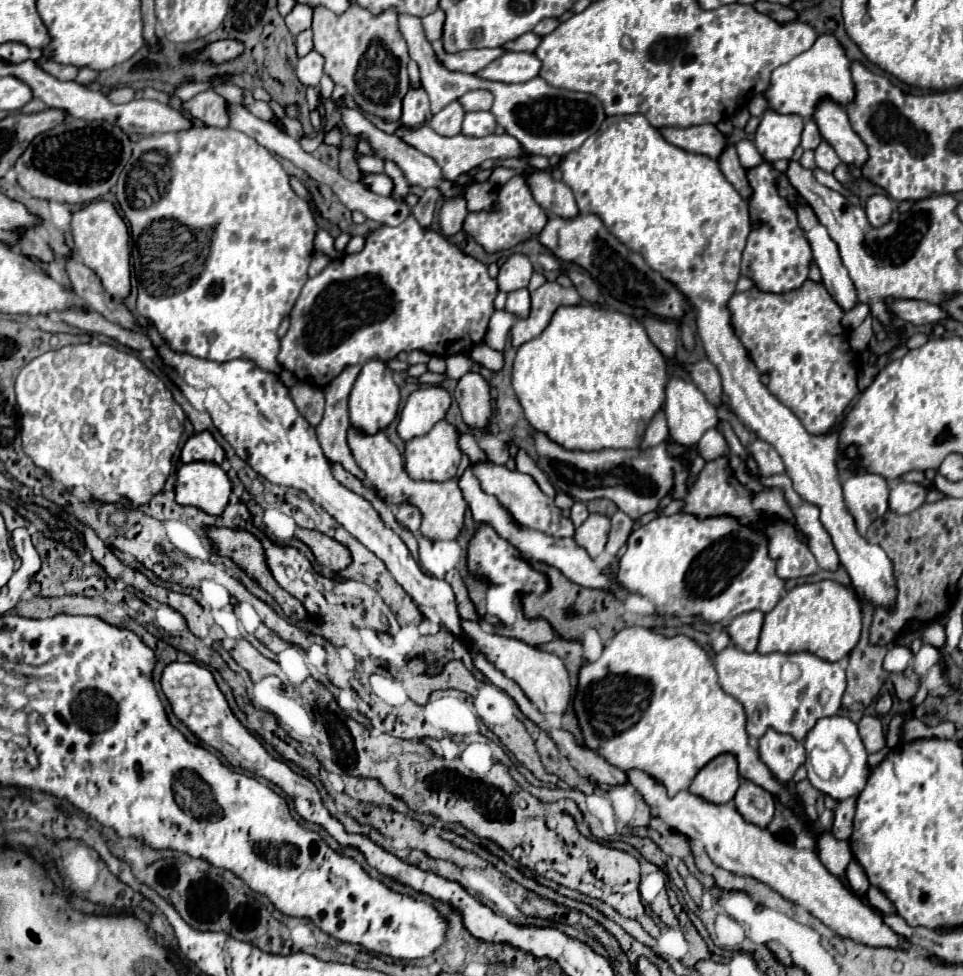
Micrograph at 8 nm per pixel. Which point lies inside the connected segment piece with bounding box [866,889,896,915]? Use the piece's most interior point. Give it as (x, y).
(875, 898)

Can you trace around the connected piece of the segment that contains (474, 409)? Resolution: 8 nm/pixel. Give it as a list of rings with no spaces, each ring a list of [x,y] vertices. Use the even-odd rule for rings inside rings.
[[[466,373],[458,379],[454,397],[460,405],[462,417],[466,421],[466,425],[470,427],[486,427],[492,415],[492,407],[490,407],[490,387],[486,383],[486,379],[480,373]]]

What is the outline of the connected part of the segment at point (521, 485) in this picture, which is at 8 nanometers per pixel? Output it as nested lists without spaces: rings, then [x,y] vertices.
[[[478,461],[478,463],[470,463],[470,469],[474,473],[474,477],[480,481],[480,487],[484,493],[488,495],[494,495],[510,513],[512,517],[528,527],[528,529],[534,529],[534,531],[542,531],[546,535],[552,535],[552,537],[572,537],[574,535],[574,525],[570,519],[562,517],[562,511],[554,505],[554,499],[546,497],[538,483],[526,475],[526,473],[520,473],[520,471],[510,471],[508,467],[504,465],[496,465],[492,461]]]

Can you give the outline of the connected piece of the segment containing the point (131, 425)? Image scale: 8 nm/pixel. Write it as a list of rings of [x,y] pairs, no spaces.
[[[80,343],[80,345],[66,345],[62,349],[56,351],[48,351],[36,359],[32,359],[16,377],[16,401],[18,401],[18,409],[22,415],[22,449],[28,457],[34,459],[34,465],[44,469],[50,479],[66,489],[74,489],[78,485],[84,485],[90,495],[94,499],[108,495],[108,493],[118,493],[122,499],[128,499],[134,507],[140,507],[144,503],[148,503],[156,493],[160,493],[164,489],[164,483],[172,471],[172,455],[178,449],[182,431],[184,431],[184,421],[186,415],[182,411],[182,407],[172,399],[172,393],[168,391],[168,387],[164,385],[162,379],[158,379],[134,353],[128,351],[120,351],[114,345],[108,343]]]

